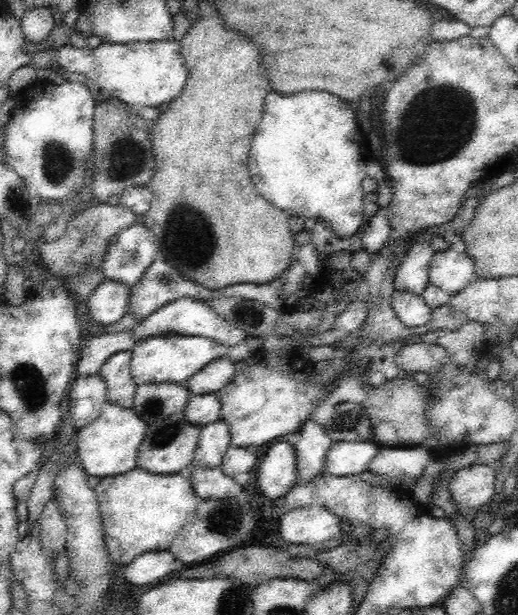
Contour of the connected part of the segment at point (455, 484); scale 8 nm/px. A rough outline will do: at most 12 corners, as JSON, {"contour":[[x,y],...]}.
{"contour":[[477,463],[450,477],[457,505],[476,510],[493,498],[494,464]]}

